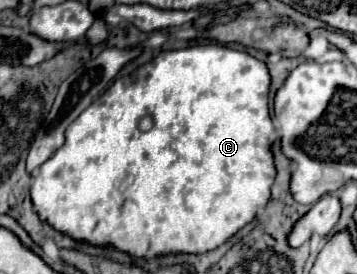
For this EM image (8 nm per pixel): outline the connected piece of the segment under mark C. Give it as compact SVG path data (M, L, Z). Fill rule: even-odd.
M195 45L175 51L163 51L151 63L145 63L137 69L135 77L121 77L113 83L113 87L95 103L91 103L65 131L65 143L55 151L55 155L39 167L39 173L33 177L31 199L35 209L43 221L53 225L57 231L79 239L89 241L93 245L115 245L117 249L137 255L137 257L155 257L163 253L207 253L223 245L229 237L233 237L239 229L251 223L257 215L259 205L265 207L271 197L271 185L277 175L271 139L275 133L273 121L269 117L269 85L271 75L263 61L251 57L249 53L235 51L223 45ZM143 117L151 117L153 127L149 131L139 129L139 121Z

